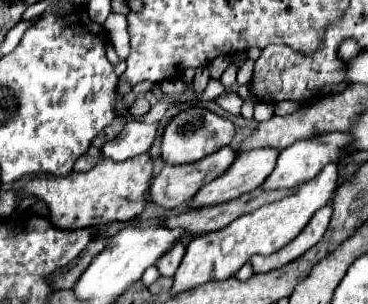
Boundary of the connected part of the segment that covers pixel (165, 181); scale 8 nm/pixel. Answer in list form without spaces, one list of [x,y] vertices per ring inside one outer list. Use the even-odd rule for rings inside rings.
[[[222,147],[214,155],[208,155],[196,163],[166,165],[162,173],[154,177],[148,199],[168,209],[178,207],[180,203],[190,201],[200,191],[200,187],[226,173],[226,169],[234,163],[234,159],[236,151],[232,151],[230,147]]]

